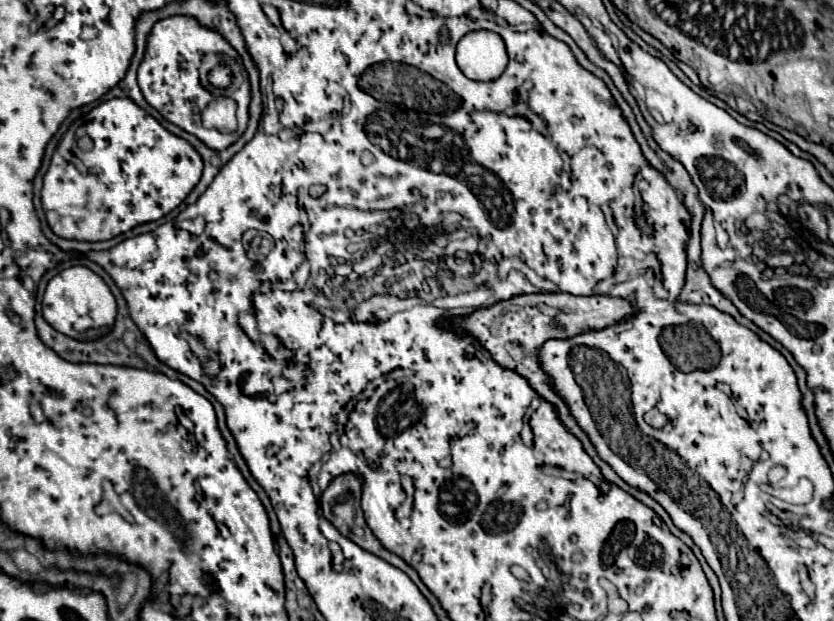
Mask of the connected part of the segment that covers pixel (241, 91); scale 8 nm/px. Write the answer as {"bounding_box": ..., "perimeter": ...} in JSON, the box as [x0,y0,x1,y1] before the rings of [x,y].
{"bounding_box":[138,17,250,151],"perimeter":[[[170,17],[170,19],[158,21],[154,25],[148,41],[150,43],[146,47],[144,61],[138,69],[138,85],[144,93],[144,97],[148,99],[148,103],[158,113],[162,113],[170,123],[174,123],[174,125],[182,127],[184,131],[196,135],[210,149],[222,151],[228,145],[232,145],[248,125],[248,103],[250,103],[248,77],[242,69],[242,79],[238,83],[238,89],[230,95],[238,103],[238,127],[240,129],[236,133],[220,133],[218,129],[206,129],[202,125],[202,119],[200,119],[202,111],[214,99],[214,95],[208,89],[202,87],[198,69],[200,69],[204,55],[210,53],[210,51],[224,53],[224,55],[236,55],[236,51],[232,51],[232,47],[228,47],[228,43],[224,43],[224,39],[218,33],[200,27],[196,23],[196,19],[192,19],[192,17]]]}

